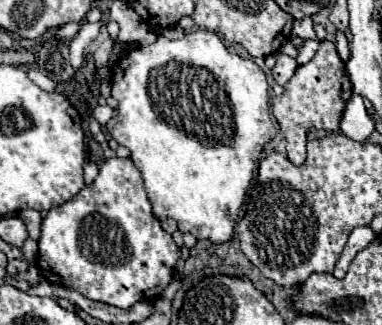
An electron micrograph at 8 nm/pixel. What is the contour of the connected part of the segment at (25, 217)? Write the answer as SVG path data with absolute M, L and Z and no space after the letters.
M20 210L18 212L18 218L22 218L22 222L26 224L26 230L28 230L28 234L30 234L30 238L34 238L34 240L38 240L38 236L40 236L40 222L42 222L42 214L40 212L36 212L36 210Z

